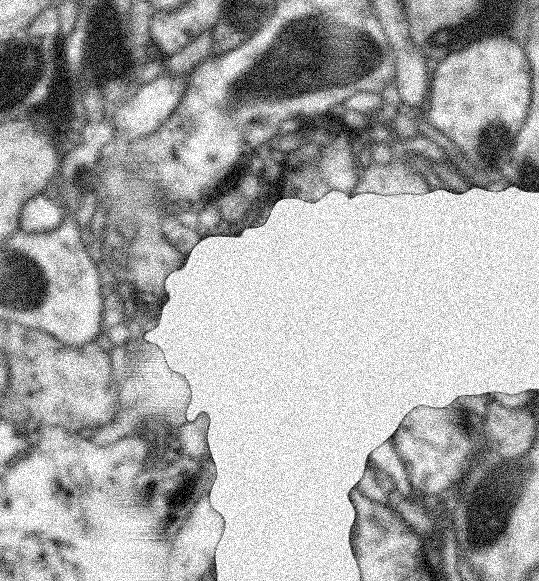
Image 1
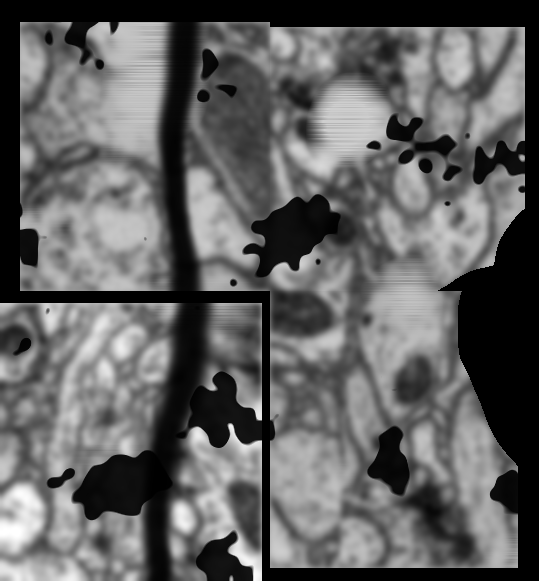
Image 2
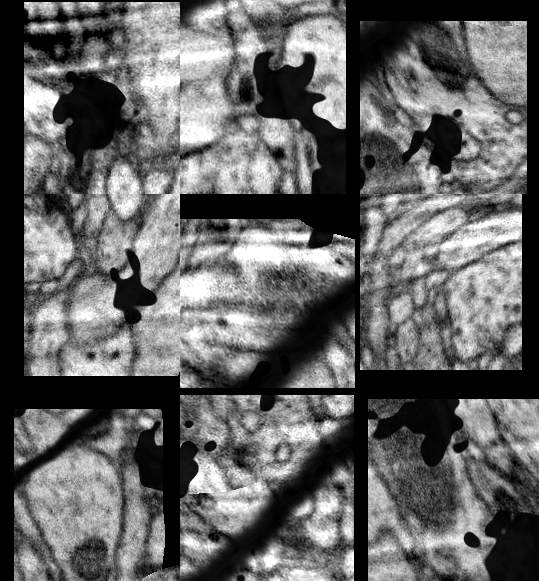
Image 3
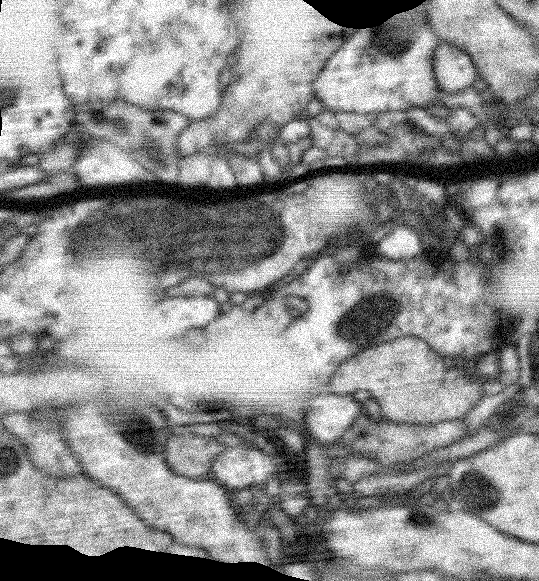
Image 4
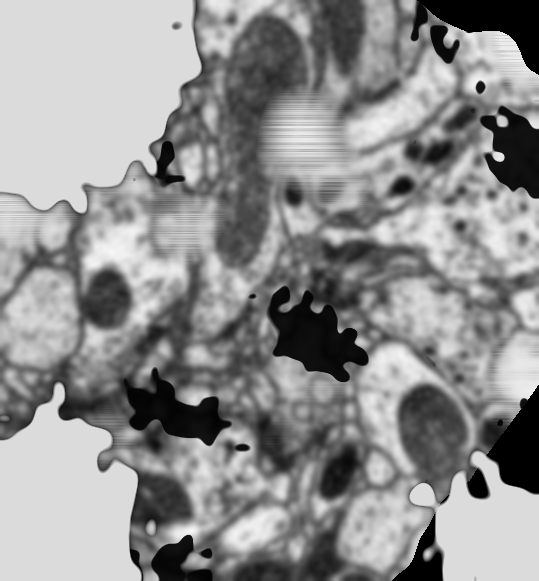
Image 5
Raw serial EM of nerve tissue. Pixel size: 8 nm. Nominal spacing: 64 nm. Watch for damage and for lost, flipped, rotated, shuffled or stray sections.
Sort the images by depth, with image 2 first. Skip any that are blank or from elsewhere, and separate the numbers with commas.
2, 3, 4, 1, 5

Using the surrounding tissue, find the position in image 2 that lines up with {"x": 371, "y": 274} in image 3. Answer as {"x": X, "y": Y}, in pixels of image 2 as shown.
{"x": 57, "y": 397}

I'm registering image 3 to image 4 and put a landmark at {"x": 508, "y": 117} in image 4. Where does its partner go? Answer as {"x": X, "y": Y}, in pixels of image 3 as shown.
{"x": 374, "y": 317}

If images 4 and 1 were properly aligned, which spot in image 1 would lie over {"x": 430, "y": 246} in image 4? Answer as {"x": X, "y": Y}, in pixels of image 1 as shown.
{"x": 264, "y": 199}

